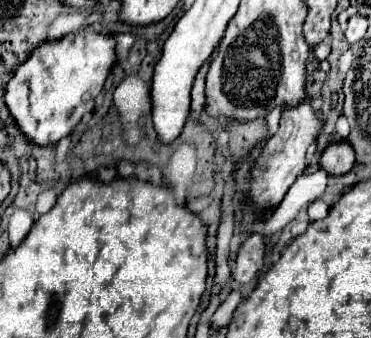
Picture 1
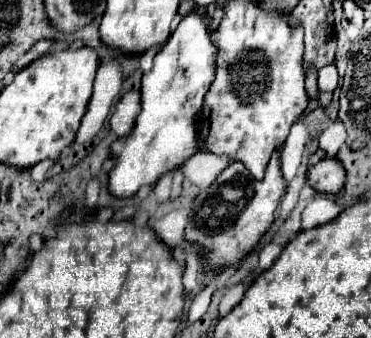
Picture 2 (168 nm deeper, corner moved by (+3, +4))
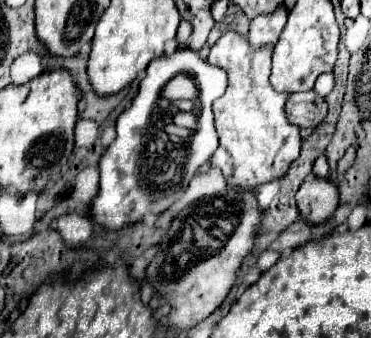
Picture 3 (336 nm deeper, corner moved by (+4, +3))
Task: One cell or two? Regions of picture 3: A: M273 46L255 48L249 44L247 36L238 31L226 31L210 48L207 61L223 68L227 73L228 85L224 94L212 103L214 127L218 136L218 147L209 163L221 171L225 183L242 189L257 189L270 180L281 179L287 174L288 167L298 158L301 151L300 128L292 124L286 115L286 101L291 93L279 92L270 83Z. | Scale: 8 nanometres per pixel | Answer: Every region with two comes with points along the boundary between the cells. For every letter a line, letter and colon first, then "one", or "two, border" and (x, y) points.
A: one

